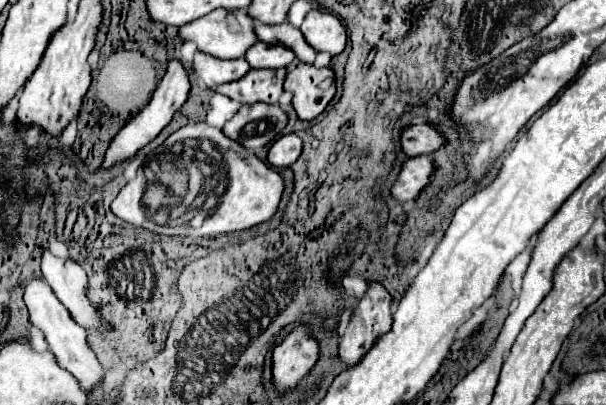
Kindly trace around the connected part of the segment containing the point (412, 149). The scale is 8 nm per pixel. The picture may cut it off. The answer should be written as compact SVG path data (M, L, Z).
M414 124L408 130L404 130L400 142L406 156L420 156L440 150L446 144L446 138L440 130L436 130L430 124Z

